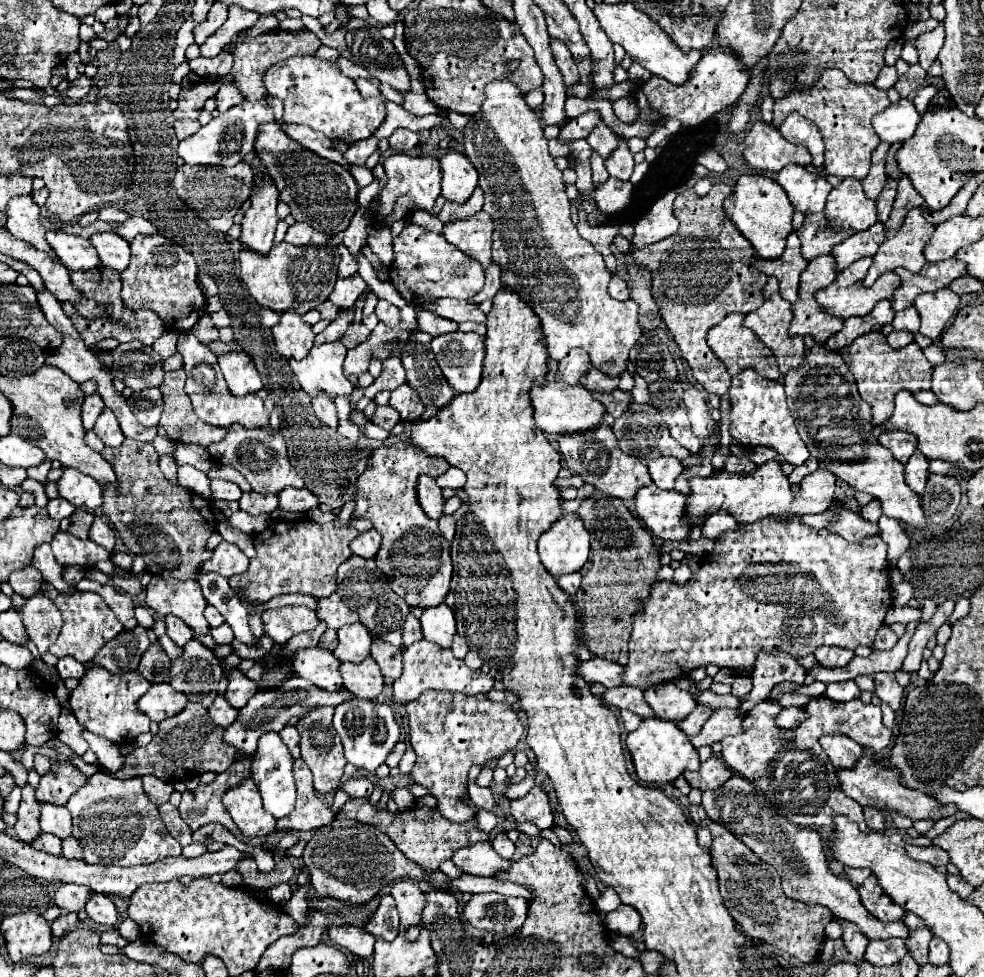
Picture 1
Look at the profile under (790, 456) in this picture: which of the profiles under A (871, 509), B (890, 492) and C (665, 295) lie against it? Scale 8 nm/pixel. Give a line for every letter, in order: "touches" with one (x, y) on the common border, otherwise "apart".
A: apart
B: touches (794, 421)
C: touches (729, 387)

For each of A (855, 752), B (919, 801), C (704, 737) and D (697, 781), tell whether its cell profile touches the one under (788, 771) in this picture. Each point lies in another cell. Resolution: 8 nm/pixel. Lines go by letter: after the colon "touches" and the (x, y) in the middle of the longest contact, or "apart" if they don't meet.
A: touches (832, 734)
B: touches (844, 791)
C: touches (738, 732)
D: touches (727, 765)

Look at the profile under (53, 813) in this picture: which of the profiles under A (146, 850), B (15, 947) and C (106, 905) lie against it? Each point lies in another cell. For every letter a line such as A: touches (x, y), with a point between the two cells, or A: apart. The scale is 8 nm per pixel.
A: touches (71, 818)
B: apart
C: apart

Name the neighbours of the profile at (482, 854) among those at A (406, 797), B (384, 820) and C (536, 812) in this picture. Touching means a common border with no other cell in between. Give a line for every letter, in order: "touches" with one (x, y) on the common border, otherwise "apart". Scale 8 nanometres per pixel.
A: apart
B: touches (468, 845)
C: apart

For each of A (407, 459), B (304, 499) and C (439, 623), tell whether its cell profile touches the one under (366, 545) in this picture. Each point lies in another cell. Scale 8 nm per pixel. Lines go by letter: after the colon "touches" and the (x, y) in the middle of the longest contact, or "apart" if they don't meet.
A: touches (380, 542)
B: apart
C: apart

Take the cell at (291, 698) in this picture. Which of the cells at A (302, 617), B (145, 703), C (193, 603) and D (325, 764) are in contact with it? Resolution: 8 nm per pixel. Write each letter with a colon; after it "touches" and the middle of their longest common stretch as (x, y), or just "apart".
A: apart
B: apart
C: apart
D: touches (312, 709)

